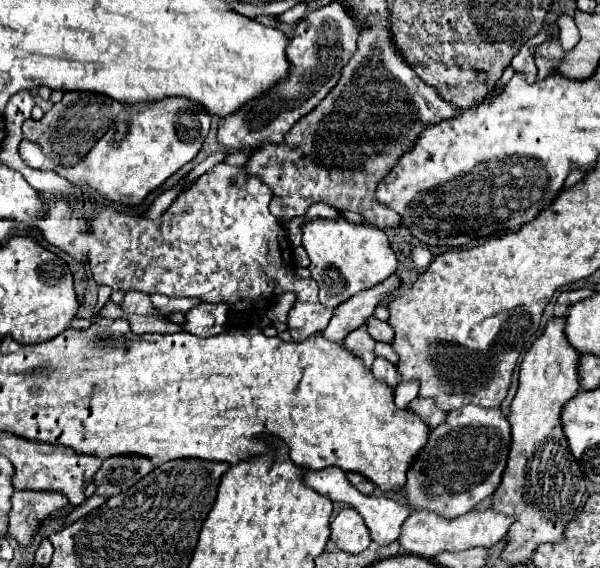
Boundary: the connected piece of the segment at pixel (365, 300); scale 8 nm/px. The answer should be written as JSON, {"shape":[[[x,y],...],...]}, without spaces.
{"shape":[[[390,276],[388,280],[384,280],[382,284],[368,288],[364,292],[358,292],[356,296],[352,296],[350,300],[346,300],[346,304],[340,304],[334,310],[334,316],[330,318],[330,324],[320,332],[326,340],[332,342],[342,342],[352,330],[360,328],[366,318],[372,316],[376,304],[390,296],[394,292],[394,288],[398,288],[400,278],[398,276]]]}

